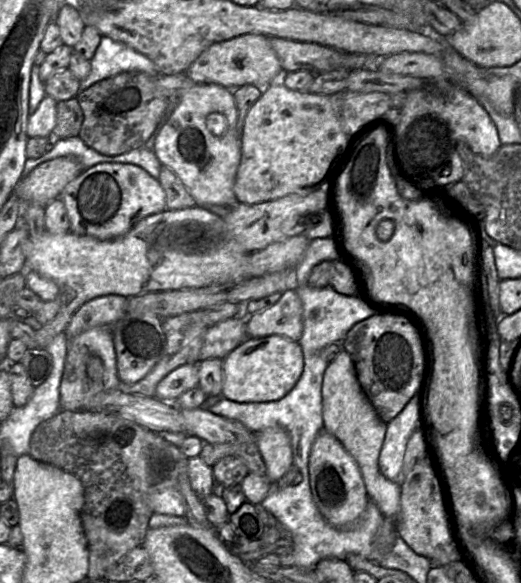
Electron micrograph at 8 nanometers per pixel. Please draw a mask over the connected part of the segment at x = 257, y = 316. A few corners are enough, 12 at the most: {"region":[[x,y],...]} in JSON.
{"region":[[296,290],[246,317],[246,337],[299,342],[303,305]]}

